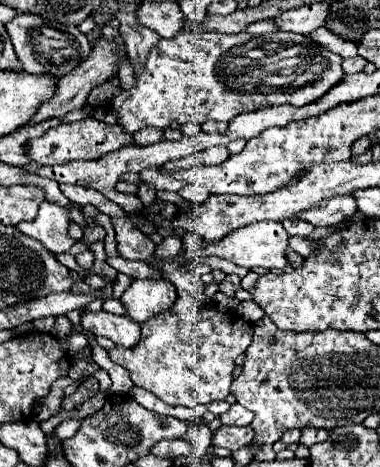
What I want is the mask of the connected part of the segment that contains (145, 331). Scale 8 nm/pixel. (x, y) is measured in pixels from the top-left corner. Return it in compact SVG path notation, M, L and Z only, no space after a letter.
M177 235L165 237L157 245L149 265L155 267L163 279L169 279L175 285L177 301L171 309L167 309L167 313L161 313L161 317L151 317L141 323L141 339L135 347L127 349L123 345L115 345L109 349L109 359L125 367L137 387L151 391L169 405L193 409L193 403L209 405L211 401L223 401L231 393L229 387L233 381L235 359L251 345L253 325L243 321L237 313L217 311L204 294L201 275L185 271L187 267L183 263L173 261L181 253L183 243Z

